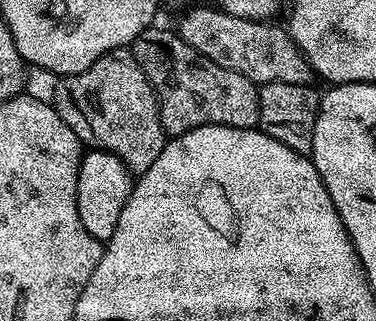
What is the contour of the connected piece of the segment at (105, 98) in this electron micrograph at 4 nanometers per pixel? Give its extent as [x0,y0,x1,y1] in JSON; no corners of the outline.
[51,49,167,176]

